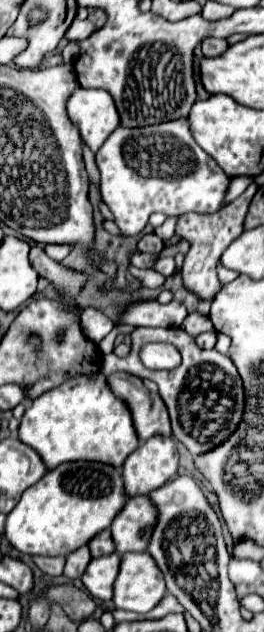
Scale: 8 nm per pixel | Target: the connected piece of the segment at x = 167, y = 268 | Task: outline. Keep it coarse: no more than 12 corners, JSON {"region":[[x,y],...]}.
{"region":[[160,257],[154,271],[172,277],[176,271],[174,257]]}

